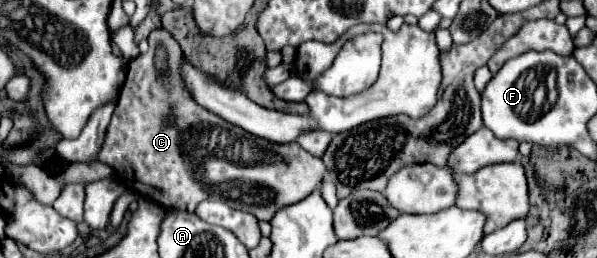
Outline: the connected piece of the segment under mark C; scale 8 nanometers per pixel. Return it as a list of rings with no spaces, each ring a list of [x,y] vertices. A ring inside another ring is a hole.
[[[166,53],[166,69],[170,69],[170,79],[178,81],[172,83],[170,79],[164,79],[164,73],[156,69],[154,55],[140,55],[128,63],[128,73],[124,87],[120,91],[118,105],[112,113],[112,121],[106,131],[104,147],[98,155],[102,163],[112,165],[118,176],[129,189],[150,197],[152,201],[160,203],[166,209],[176,211],[194,211],[196,205],[204,199],[216,199],[226,203],[232,209],[246,211],[256,215],[260,221],[270,221],[274,213],[282,207],[294,205],[302,199],[306,199],[310,193],[318,191],[322,187],[326,165],[320,157],[310,155],[304,151],[298,143],[272,143],[268,139],[250,135],[248,131],[224,121],[222,117],[206,111],[204,107],[196,105],[192,97],[182,89],[178,65],[184,59],[184,55],[168,55]],[[182,109],[182,121],[172,121],[180,115]]]

